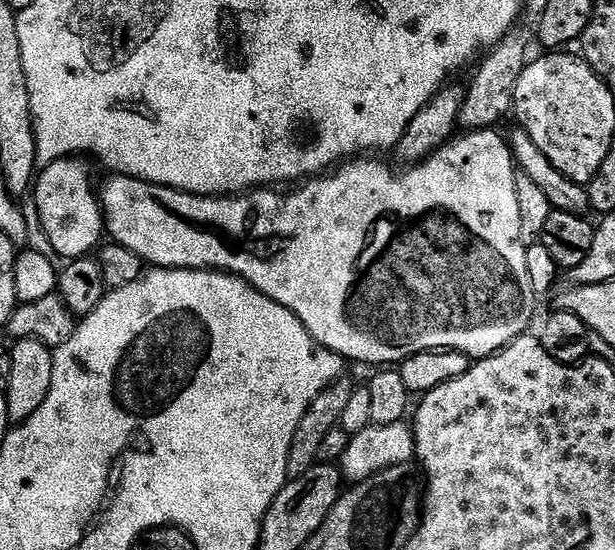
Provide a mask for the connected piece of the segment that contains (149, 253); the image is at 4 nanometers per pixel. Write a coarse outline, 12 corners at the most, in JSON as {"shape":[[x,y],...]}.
{"shape":[[469,130],[281,190],[100,185],[112,243],[346,361],[484,358],[539,297]]}

